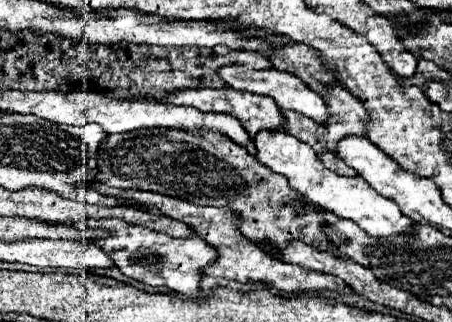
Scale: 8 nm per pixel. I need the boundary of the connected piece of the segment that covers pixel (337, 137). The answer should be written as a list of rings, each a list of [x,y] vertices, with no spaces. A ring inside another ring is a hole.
[[[334,86],[330,90],[330,96],[326,98],[326,104],[332,114],[326,124],[328,134],[324,136],[324,142],[330,152],[334,152],[334,146],[338,146],[338,142],[346,138],[346,134],[366,136],[370,116],[366,114],[366,108],[358,102],[358,98],[354,98],[354,94],[350,94],[344,86]]]

